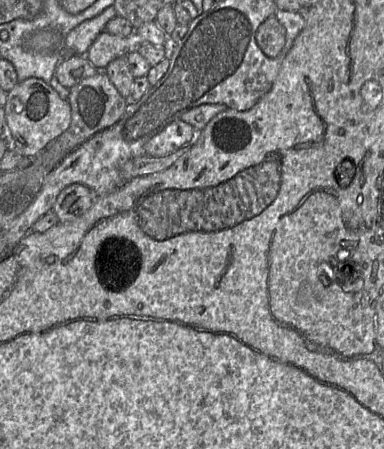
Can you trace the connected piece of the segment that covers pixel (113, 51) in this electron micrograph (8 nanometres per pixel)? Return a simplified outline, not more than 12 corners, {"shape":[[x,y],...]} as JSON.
{"shape":[[103,31],[86,57],[105,70],[115,59],[137,49],[134,38]]}

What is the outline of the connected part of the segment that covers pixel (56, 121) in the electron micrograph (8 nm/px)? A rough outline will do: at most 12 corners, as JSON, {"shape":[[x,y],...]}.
{"shape":[[28,78],[7,93],[6,136],[34,158],[71,124],[50,84]]}

